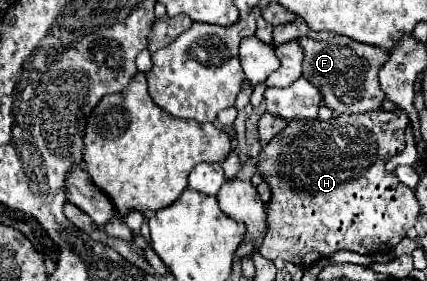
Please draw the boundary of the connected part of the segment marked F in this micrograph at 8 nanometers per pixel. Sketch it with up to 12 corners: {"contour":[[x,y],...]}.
{"contour":[[344,35],[300,39],[302,77],[336,113],[368,113],[386,95],[390,51]]}

